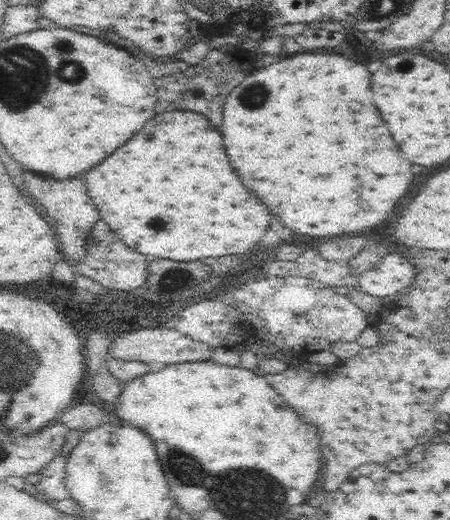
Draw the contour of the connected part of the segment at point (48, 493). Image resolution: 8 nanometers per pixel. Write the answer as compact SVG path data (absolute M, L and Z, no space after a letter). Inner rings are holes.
M66 451L52 459L34 477L31 489L44 500L54 502L68 498L68 491L64 486L65 459Z

